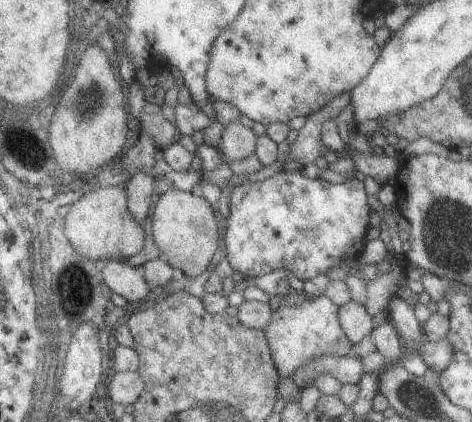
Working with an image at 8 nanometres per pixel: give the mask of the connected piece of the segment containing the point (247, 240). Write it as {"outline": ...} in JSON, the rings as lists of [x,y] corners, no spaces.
{"outline":[[[274,172],[274,175],[260,182],[242,183],[230,192],[228,219],[224,229],[223,241],[225,258],[233,271],[255,278],[282,268],[292,272],[299,284],[318,274],[330,270],[340,259],[356,263],[363,247],[365,234],[369,228],[368,201],[363,182],[351,178],[340,184],[332,184],[320,178],[310,179],[300,172]]]}

